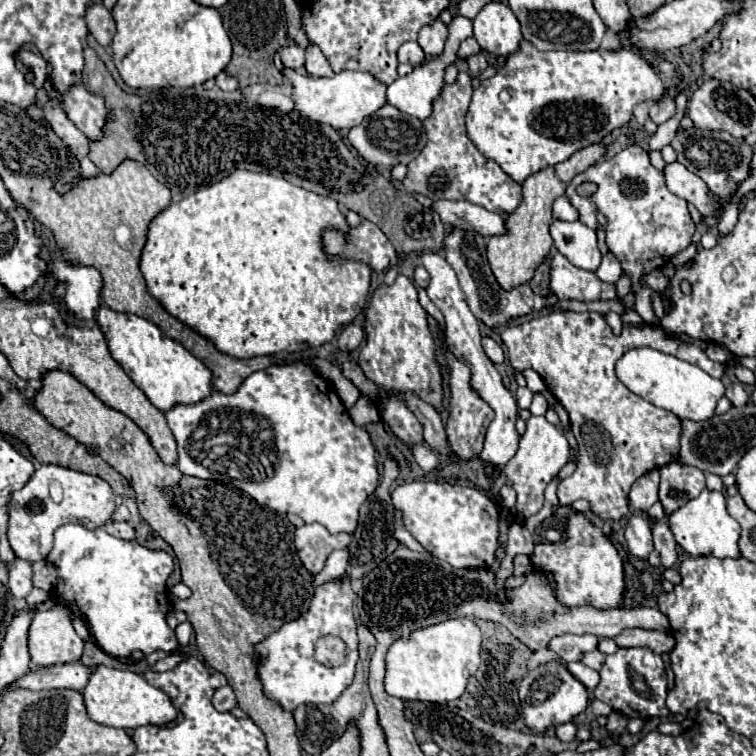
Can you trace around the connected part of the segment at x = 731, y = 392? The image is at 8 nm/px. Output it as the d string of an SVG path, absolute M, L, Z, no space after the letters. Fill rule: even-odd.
M731 384L729 388L727 388L727 398L733 402L733 406L743 406L743 404L747 404L747 400L749 400L749 396L747 396L747 392L743 390L743 386L741 384Z

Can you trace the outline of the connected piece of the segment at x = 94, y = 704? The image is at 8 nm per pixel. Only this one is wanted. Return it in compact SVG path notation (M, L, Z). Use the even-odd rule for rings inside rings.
M109 666L93 668L89 682L83 688L83 700L87 706L87 716L93 722L123 730L135 730L147 724L169 724L177 716L175 706L171 704L171 700L167 700L167 694L147 684L147 680L141 674Z

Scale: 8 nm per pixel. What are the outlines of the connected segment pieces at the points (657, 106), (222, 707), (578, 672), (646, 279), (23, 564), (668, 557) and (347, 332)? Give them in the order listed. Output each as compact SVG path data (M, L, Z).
M663 98L659 102L655 102L651 108L649 108L649 116L655 124L663 124L667 122L669 118L675 116L675 102L671 98Z
M221 686L215 690L213 698L211 698L213 706L219 710L219 712L229 712L231 708L237 706L237 700L235 700L235 694L233 694L233 688L231 686Z
M567 662L565 668L587 688L587 690L593 690L597 684L599 684L599 674L591 668L587 668L583 662Z
M657 268L657 270L653 270L653 272L649 272L649 274L645 274L643 278L641 278L641 284L643 286L647 286L647 288L653 288L653 290L665 290L665 286L667 286L667 278L665 278L665 274Z
M15 556L15 560L11 562L11 568L9 568L7 586L17 600L25 600L29 596L29 592L33 590L33 564L29 560Z
M653 522L653 542L655 550L661 556L661 564L665 568L671 568L677 562L677 542L665 522Z
M347 324L339 336L339 350L351 352L361 344L361 340L363 340L363 328L357 324Z

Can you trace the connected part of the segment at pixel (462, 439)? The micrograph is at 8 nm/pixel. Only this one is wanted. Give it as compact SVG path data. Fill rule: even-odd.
M419 290L419 300L421 300L421 306L439 322L439 338L441 338L441 342L443 342L445 360L447 360L447 366L449 366L449 392L451 392L451 398L449 398L449 418L447 418L447 424L445 424L445 432L447 432L451 450L453 450L461 460L471 460L471 458L479 456L479 452L483 450L483 440L485 440L487 426L489 426L489 422L493 420L493 410L491 410L491 406L471 388L471 370L469 370L469 366L463 364L461 360L457 360L457 358L453 356L453 352L447 348L447 344L445 344L445 320L443 320L441 310L427 298L427 292L425 292L425 290Z

